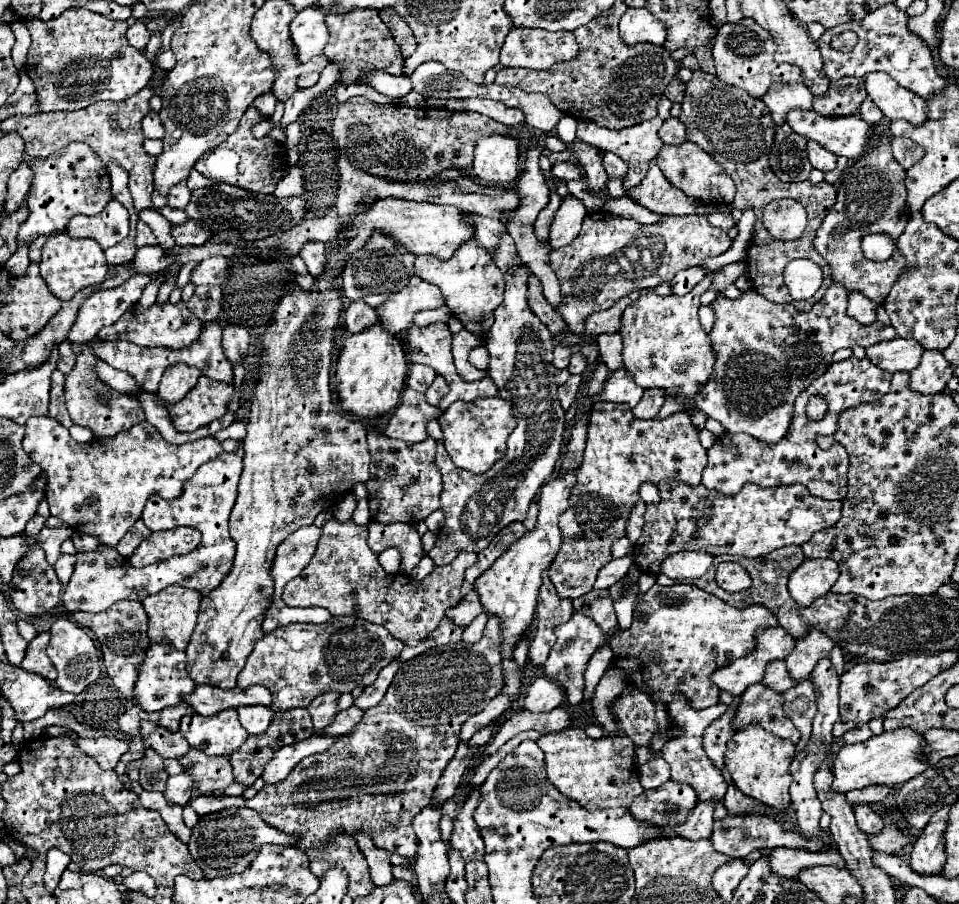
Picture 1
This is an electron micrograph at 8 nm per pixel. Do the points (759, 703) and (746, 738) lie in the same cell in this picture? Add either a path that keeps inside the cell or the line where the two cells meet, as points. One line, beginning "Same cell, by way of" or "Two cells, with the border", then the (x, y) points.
Two cells, with the border (734, 732), (746, 729), (749, 725), (760, 725), (765, 731), (772, 733), (775, 737), (780, 737), (782, 740), (791, 741), (791, 743), (795, 744)

